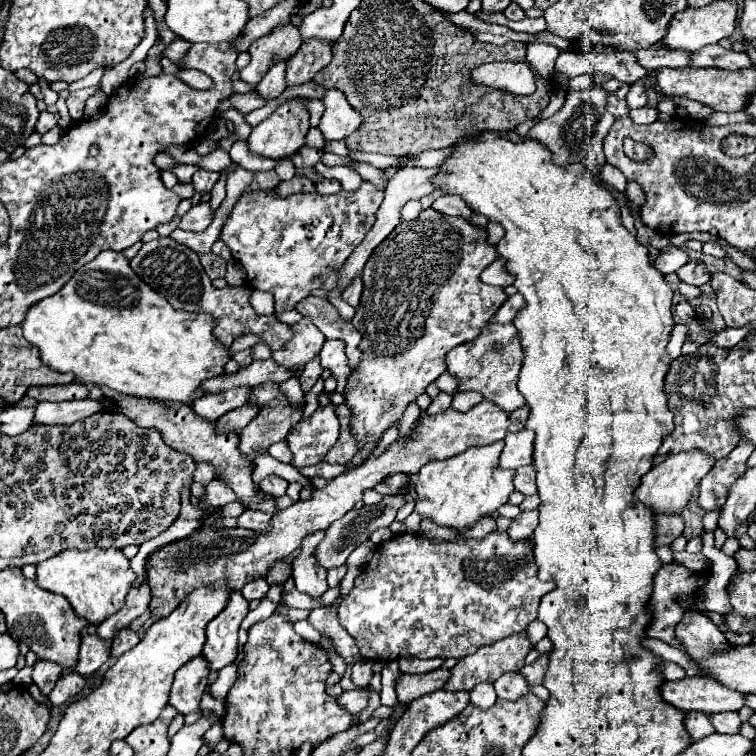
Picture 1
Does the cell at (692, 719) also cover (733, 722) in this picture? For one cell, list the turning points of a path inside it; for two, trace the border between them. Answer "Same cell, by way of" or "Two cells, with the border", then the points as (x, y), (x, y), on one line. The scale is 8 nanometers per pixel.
Two cells, with the border (710, 716), (711, 722), (714, 724), (714, 727), (716, 728), (716, 732)

